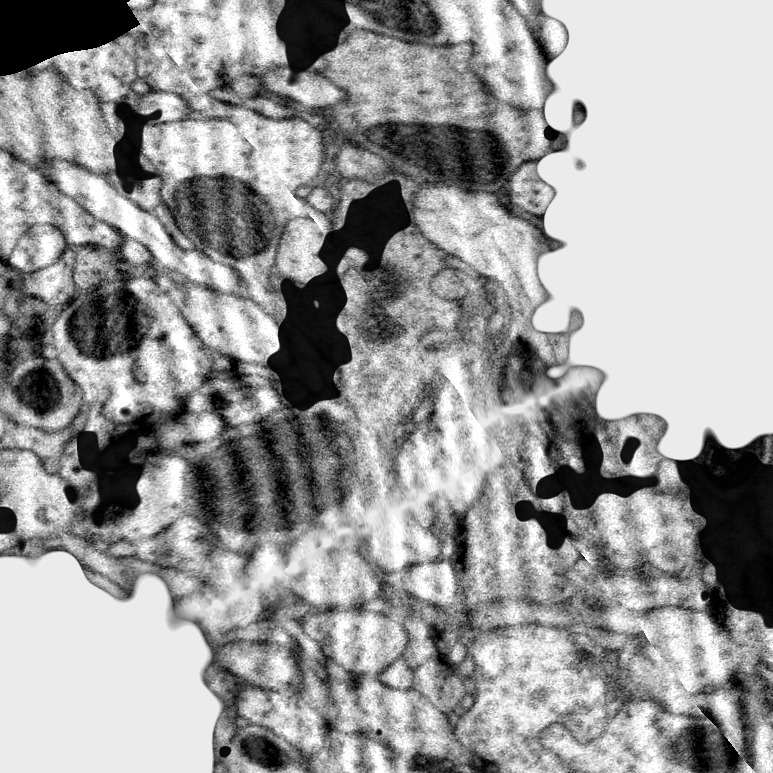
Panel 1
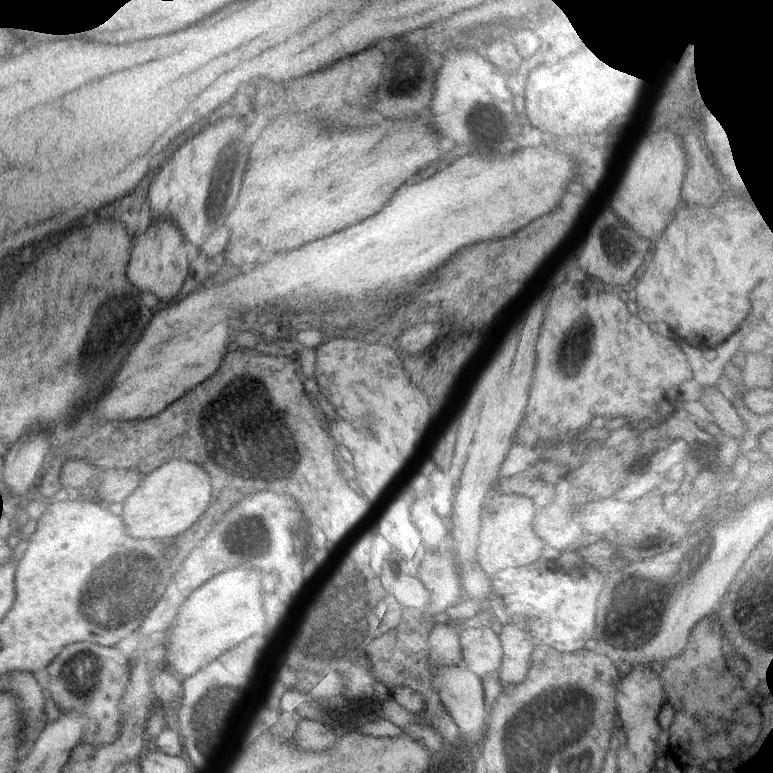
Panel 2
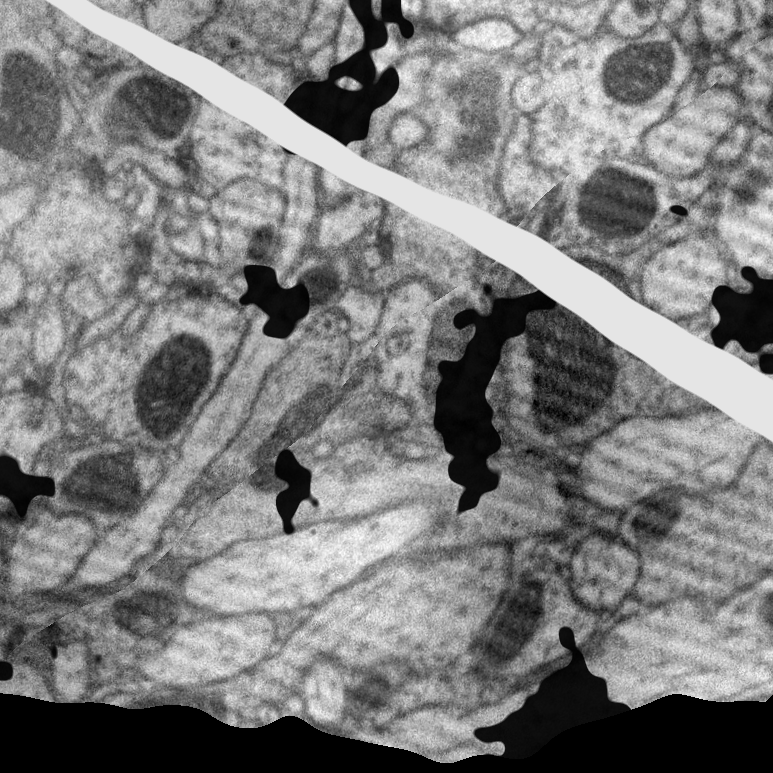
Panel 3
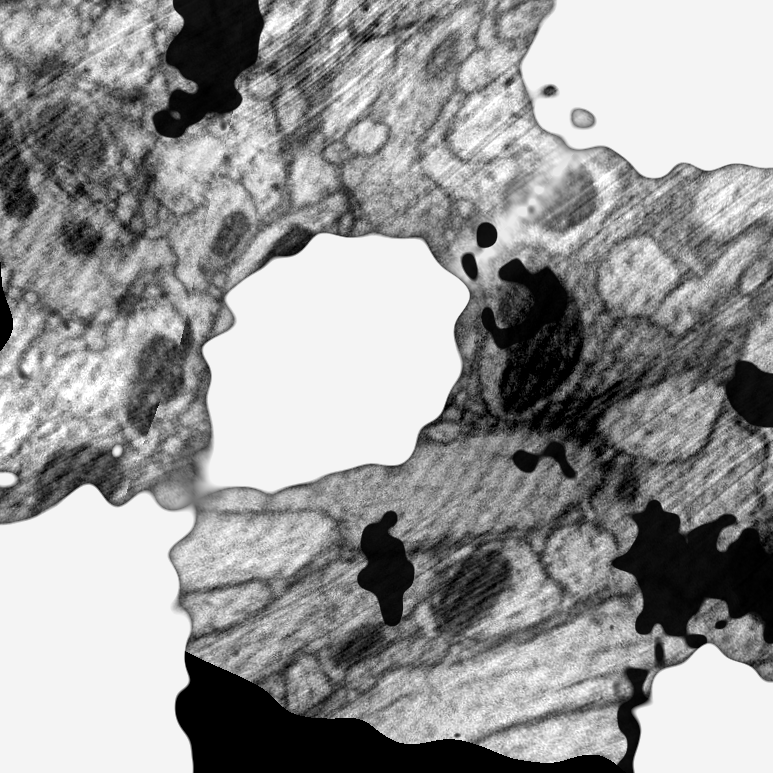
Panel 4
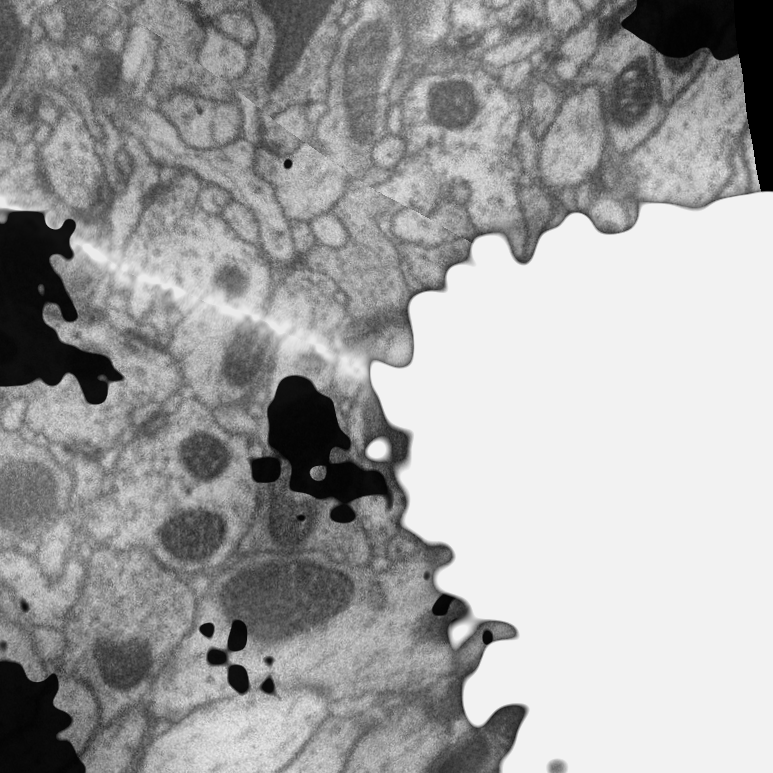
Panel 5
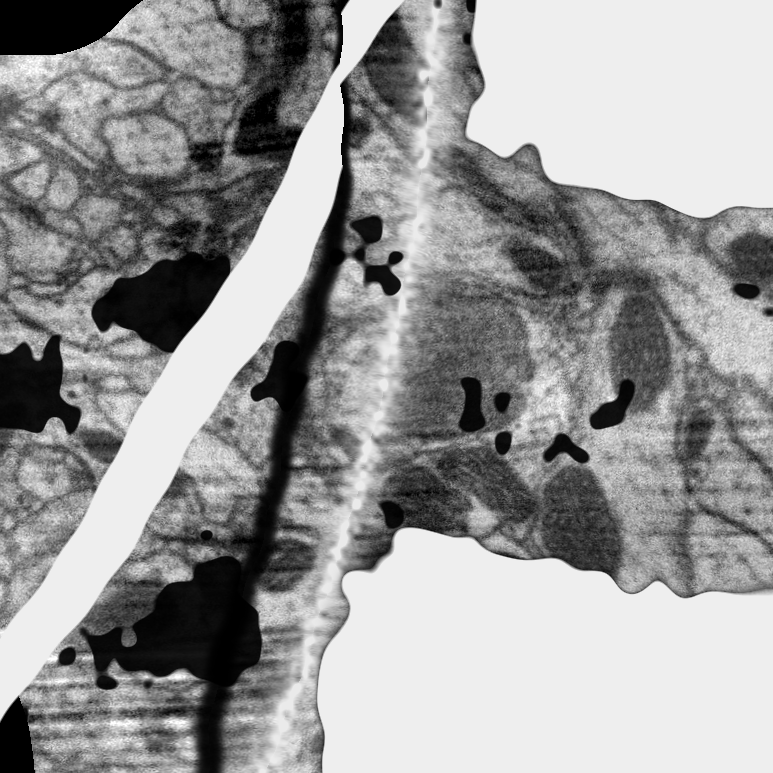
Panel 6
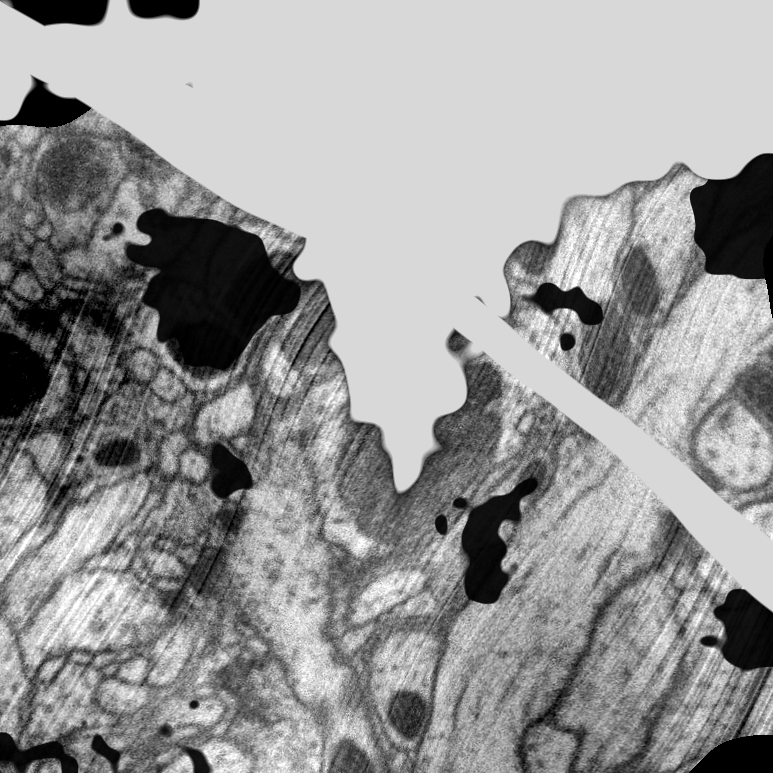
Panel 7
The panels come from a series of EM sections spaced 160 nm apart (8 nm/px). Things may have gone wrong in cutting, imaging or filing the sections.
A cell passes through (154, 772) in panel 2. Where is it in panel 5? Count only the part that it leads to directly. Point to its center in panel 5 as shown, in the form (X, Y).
(563, 12)

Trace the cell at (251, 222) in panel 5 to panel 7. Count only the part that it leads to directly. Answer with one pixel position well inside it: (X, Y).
(166, 386)

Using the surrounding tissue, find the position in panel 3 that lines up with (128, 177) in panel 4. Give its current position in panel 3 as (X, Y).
(166, 161)

